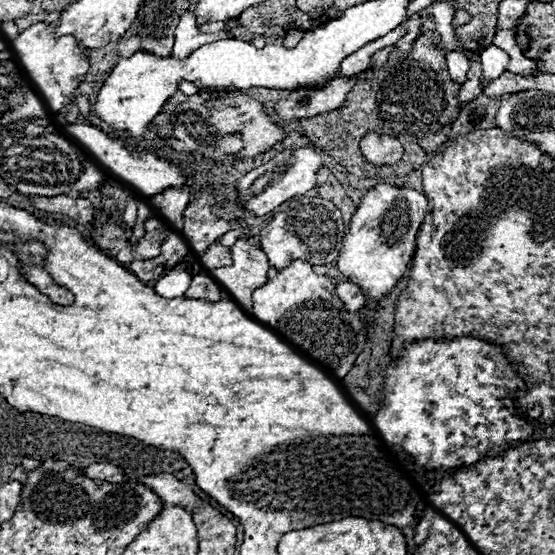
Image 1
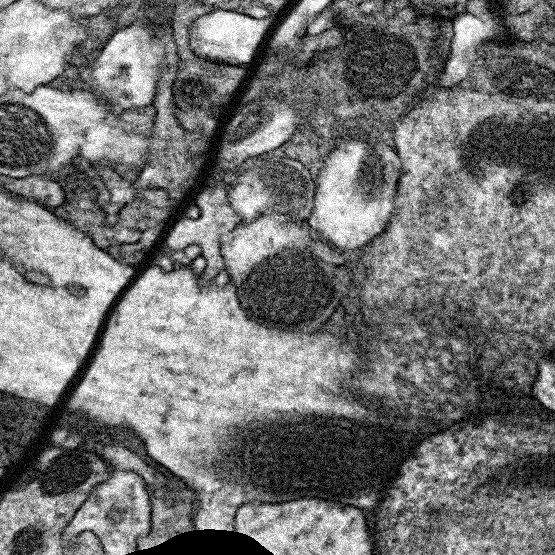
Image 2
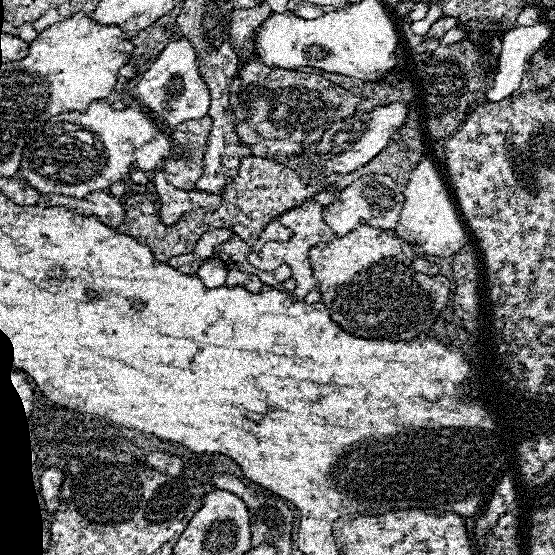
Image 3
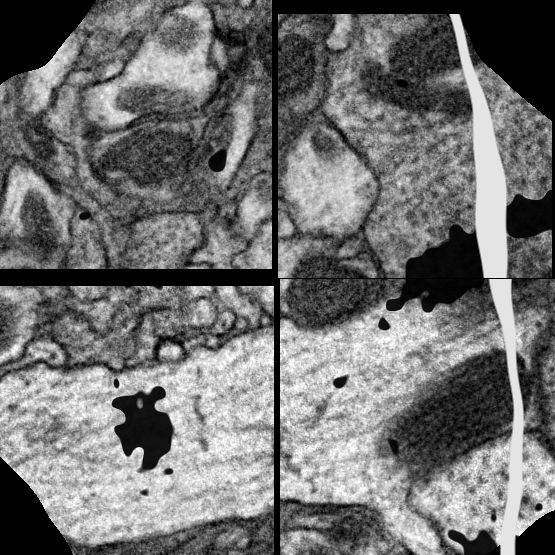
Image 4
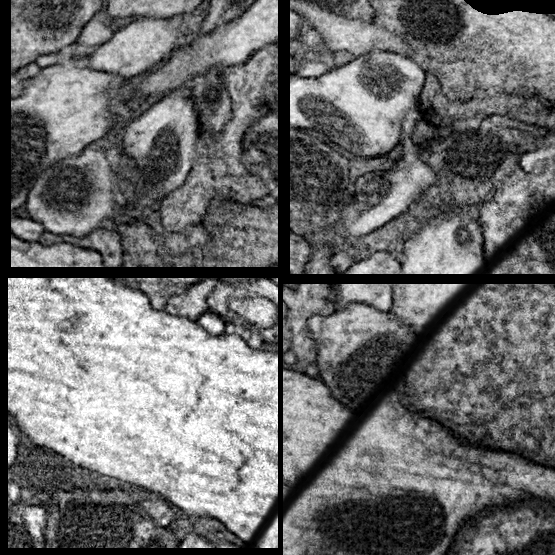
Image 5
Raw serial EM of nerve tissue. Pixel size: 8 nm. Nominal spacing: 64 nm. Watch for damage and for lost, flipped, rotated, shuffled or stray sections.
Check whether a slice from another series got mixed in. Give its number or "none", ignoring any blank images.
none

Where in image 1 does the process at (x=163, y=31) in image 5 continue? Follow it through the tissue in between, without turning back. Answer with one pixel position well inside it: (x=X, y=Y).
(x=105, y=13)

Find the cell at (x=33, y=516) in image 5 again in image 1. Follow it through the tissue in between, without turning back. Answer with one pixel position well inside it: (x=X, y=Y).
(x=9, y=496)

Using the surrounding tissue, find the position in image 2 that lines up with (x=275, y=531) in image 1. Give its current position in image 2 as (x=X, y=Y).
(x=229, y=506)

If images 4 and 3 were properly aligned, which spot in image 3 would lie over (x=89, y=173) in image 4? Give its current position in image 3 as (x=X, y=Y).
(x=236, y=89)

